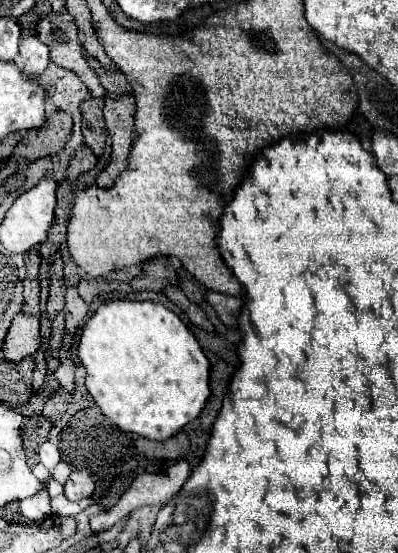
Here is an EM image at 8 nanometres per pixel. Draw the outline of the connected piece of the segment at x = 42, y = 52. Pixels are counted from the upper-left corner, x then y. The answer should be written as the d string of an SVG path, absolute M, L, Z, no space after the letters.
M36 36L24 38L20 42L20 54L26 58L26 66L24 66L24 74L40 74L46 64L50 62L50 50L44 42L40 42Z

